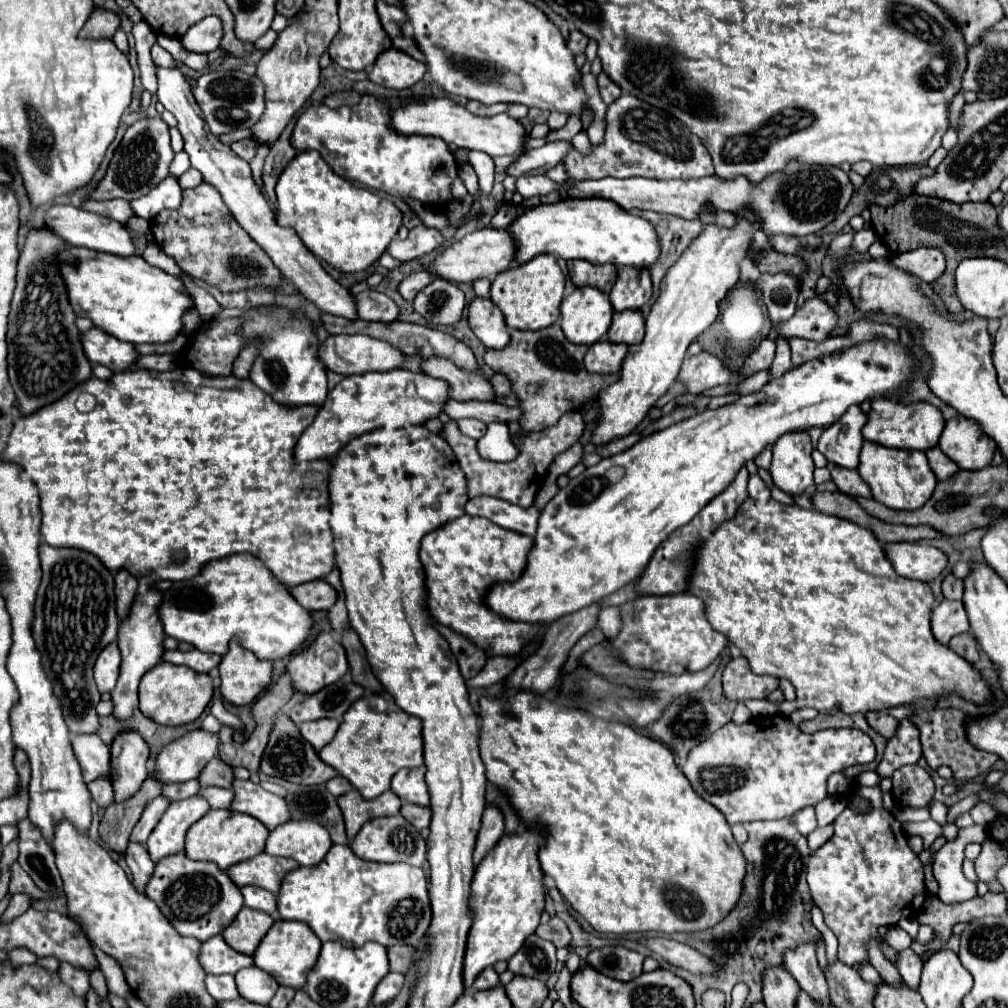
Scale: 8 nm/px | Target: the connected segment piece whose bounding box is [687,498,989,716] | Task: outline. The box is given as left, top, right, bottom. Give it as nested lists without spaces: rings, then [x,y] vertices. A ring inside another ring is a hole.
[[[745,498],[743,506],[739,506],[735,518],[731,518],[731,522],[721,522],[719,528],[715,530],[715,534],[711,534],[711,538],[707,538],[707,542],[703,542],[703,546],[699,546],[699,550],[695,550],[695,574],[691,574],[691,586],[687,586],[691,594],[699,596],[705,604],[705,616],[709,620],[709,624],[725,634],[729,638],[731,644],[735,644],[741,654],[747,658],[751,670],[755,674],[767,674],[767,676],[775,676],[775,678],[787,678],[795,690],[797,690],[797,698],[793,702],[785,702],[781,704],[781,714],[789,716],[795,708],[815,708],[821,714],[837,714],[837,712],[845,712],[845,714],[855,714],[855,712],[869,712],[869,710],[887,710],[891,706],[901,706],[901,704],[913,704],[919,698],[931,698],[931,696],[943,696],[949,692],[957,692],[967,700],[975,700],[975,702],[985,702],[989,700],[989,688],[987,684],[981,680],[979,672],[975,668],[969,666],[969,662],[965,662],[961,656],[957,656],[955,652],[951,652],[947,646],[939,644],[933,634],[931,634],[931,610],[933,610],[933,592],[925,582],[919,580],[909,580],[909,578],[901,578],[897,576],[897,572],[893,570],[891,562],[887,560],[881,542],[875,538],[875,534],[871,534],[871,530],[851,524],[843,518],[835,518],[835,516],[827,516],[821,514],[817,510],[805,510],[799,506],[785,506],[775,502],[773,498],[767,502],[755,502],[753,498]]]

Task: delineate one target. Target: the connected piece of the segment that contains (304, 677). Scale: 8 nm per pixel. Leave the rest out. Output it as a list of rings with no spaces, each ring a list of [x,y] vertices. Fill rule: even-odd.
[[[329,632],[317,634],[317,638],[287,664],[287,672],[295,688],[305,694],[315,694],[323,686],[341,680],[347,670],[349,664],[345,650]]]

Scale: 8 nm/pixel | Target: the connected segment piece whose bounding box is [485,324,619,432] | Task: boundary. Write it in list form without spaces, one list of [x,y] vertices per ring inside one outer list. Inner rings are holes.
[[[551,324],[543,330],[537,332],[521,332],[521,330],[511,330],[511,342],[503,350],[487,350],[485,352],[485,364],[499,374],[505,374],[511,382],[513,394],[519,398],[519,408],[521,408],[521,428],[525,430],[543,430],[547,426],[553,426],[565,412],[571,410],[581,410],[589,400],[595,400],[599,390],[605,386],[611,386],[617,382],[617,374],[589,374],[583,366],[583,356],[587,352],[587,346],[567,342],[563,330],[559,324]]]

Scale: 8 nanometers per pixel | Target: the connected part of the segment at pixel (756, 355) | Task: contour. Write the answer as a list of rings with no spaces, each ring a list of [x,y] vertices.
[[[763,340],[745,360],[743,368],[739,370],[741,378],[749,378],[761,370],[767,370],[775,358],[775,342],[773,340]]]

